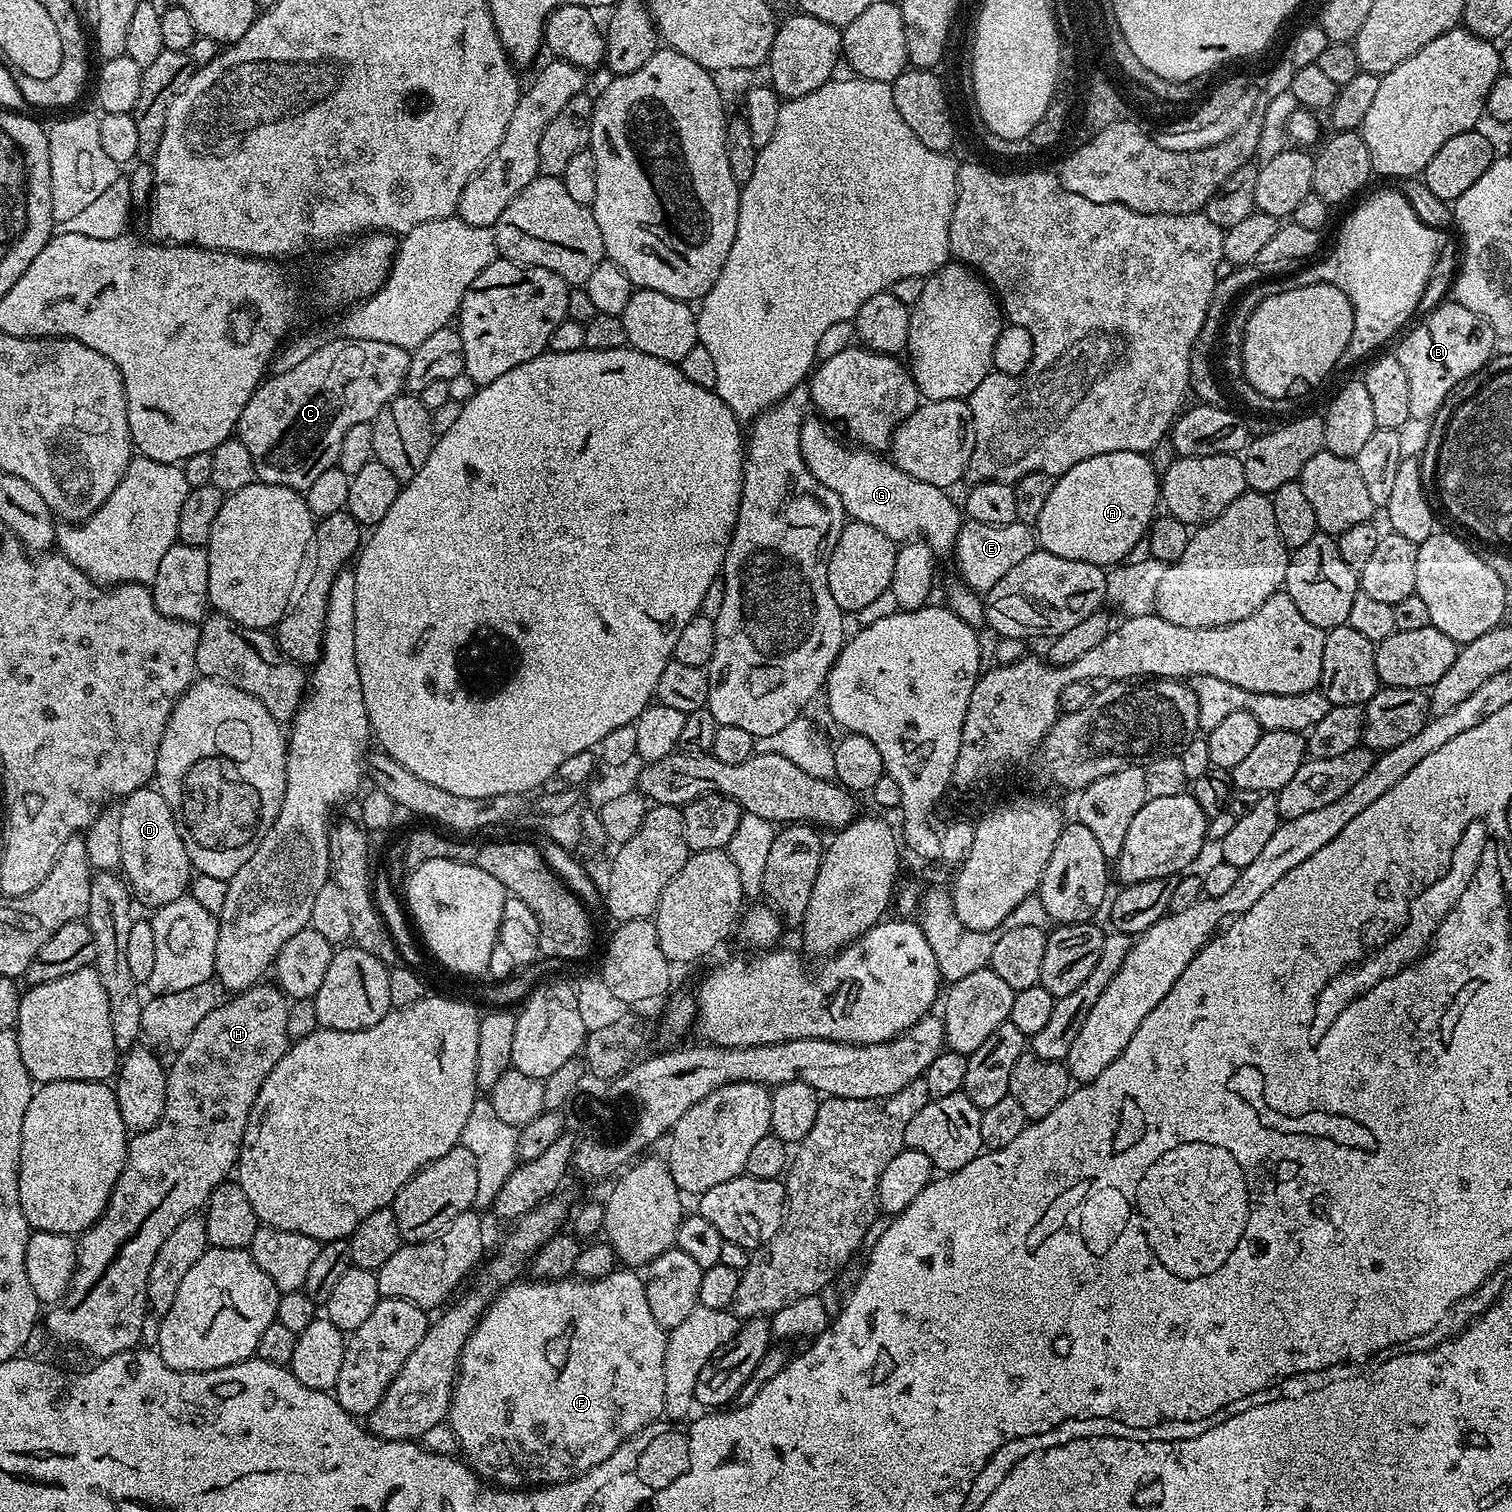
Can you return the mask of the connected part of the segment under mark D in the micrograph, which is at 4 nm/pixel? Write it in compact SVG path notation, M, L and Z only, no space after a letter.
M145 786L123 797L119 805L122 818L122 875L135 899L155 910L174 902L189 891L194 869L182 846L174 814L166 806L166 798L155 787Z

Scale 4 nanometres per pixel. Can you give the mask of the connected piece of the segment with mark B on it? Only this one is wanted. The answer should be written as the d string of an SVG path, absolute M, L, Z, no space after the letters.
M1440 304L1429 316L1422 316L1399 337L1400 345L1394 348L1394 355L1398 362L1402 362L1402 370L1406 370L1410 385L1410 414L1416 422L1431 421L1437 410L1444 407L1446 394L1450 394L1458 382L1470 378L1475 372L1484 372L1498 343L1490 322L1461 304Z

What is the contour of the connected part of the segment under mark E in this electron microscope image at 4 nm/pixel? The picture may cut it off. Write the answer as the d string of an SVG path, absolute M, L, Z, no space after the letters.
M965 519L961 523L954 549L956 568L960 571L959 579L973 592L986 594L995 584L1002 582L1002 578L1006 578L1006 574L1010 574L1010 570L1022 562L1022 558L1037 551L1037 548L1037 537L1027 524L1017 522L1006 526L986 526L982 522Z

